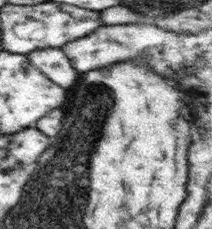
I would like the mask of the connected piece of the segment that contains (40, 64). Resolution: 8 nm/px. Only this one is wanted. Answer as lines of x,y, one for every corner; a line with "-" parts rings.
40,48
27,54
32,66
54,84
70,89
78,80
79,72
60,48

